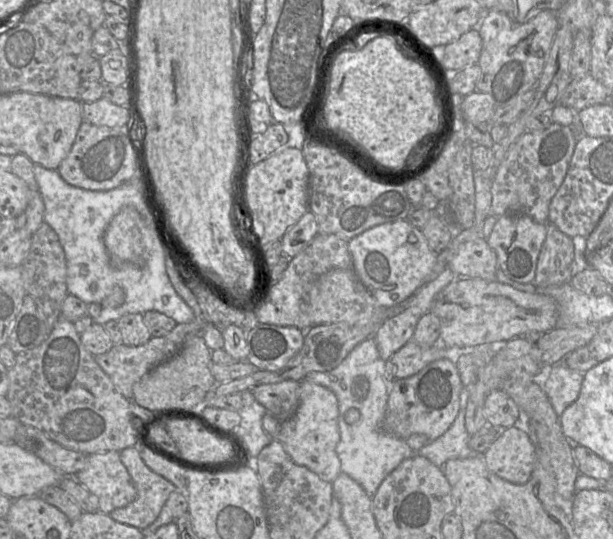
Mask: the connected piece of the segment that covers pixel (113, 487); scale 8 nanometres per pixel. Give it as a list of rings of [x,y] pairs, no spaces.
[[[119,452],[88,455],[87,463],[74,478],[99,500],[99,511],[109,514],[133,502],[137,490]]]

